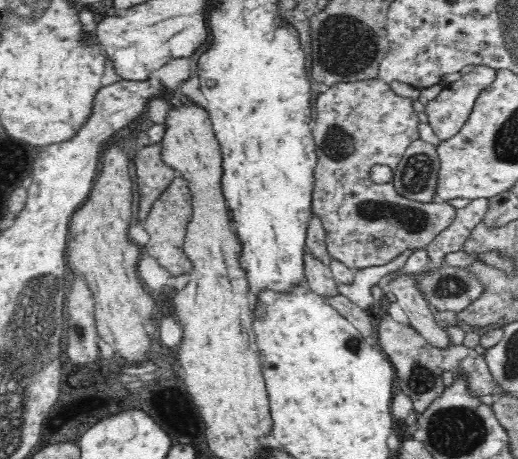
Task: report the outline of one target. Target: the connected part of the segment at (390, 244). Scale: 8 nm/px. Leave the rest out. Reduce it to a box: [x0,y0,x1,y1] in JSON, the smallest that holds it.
[312,77,455,271]

